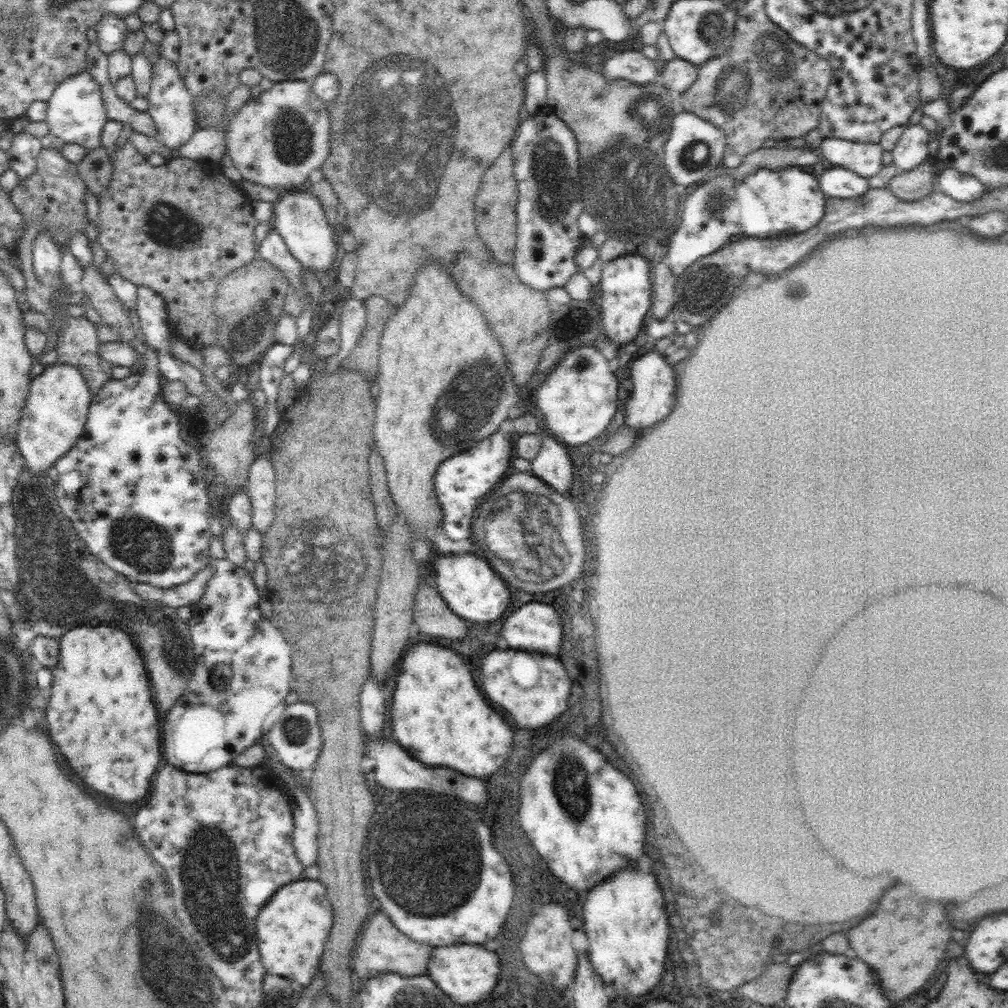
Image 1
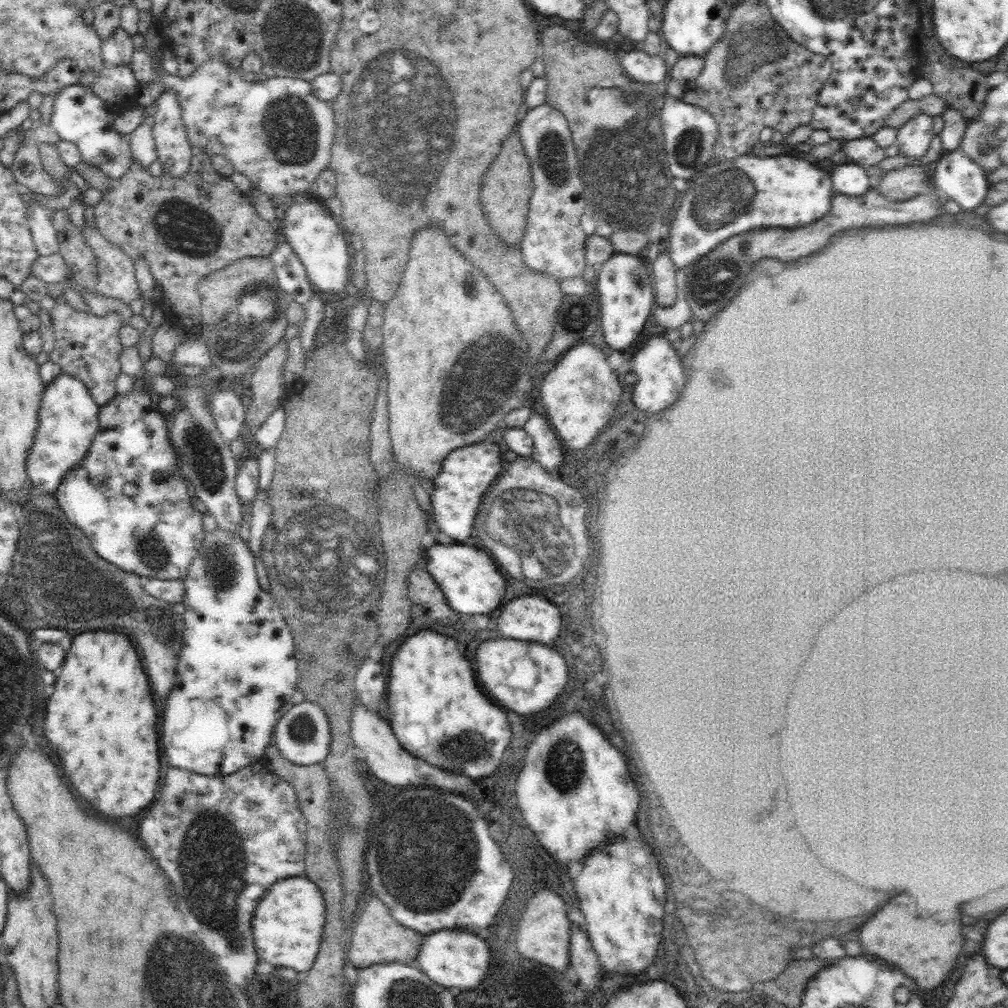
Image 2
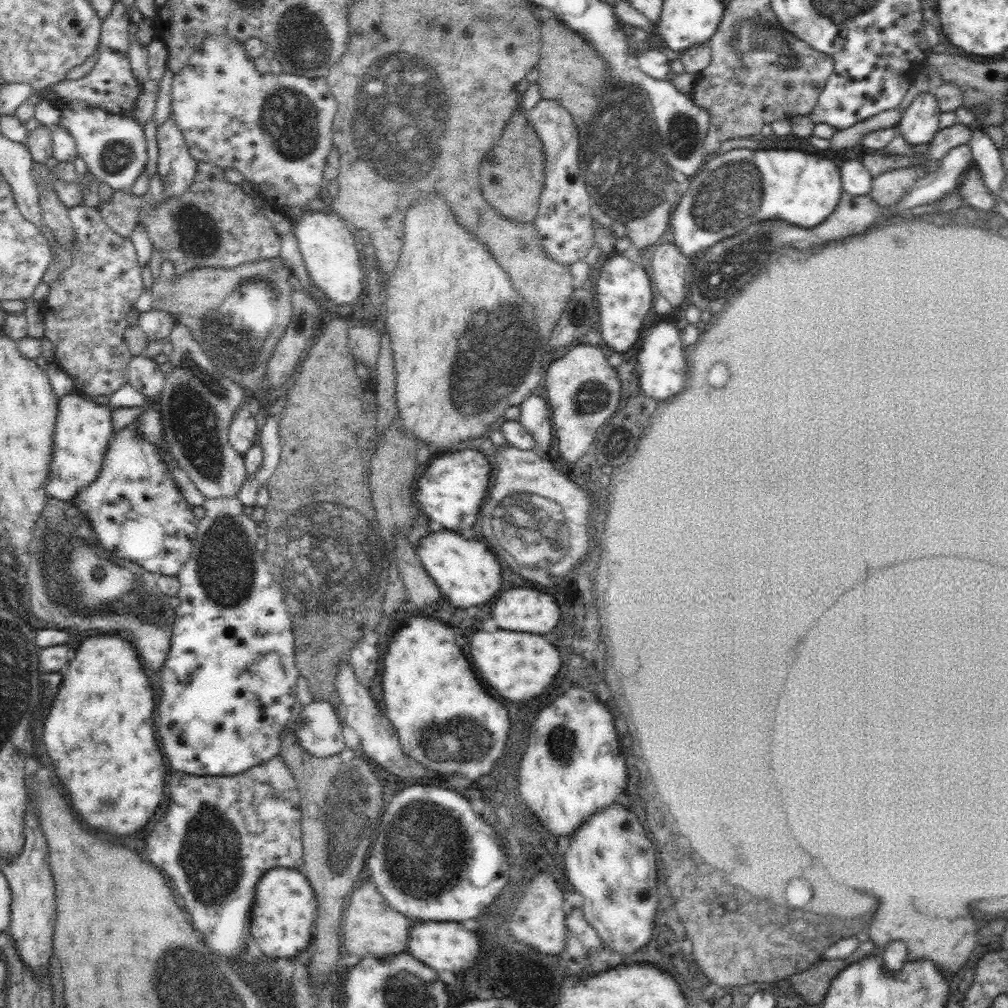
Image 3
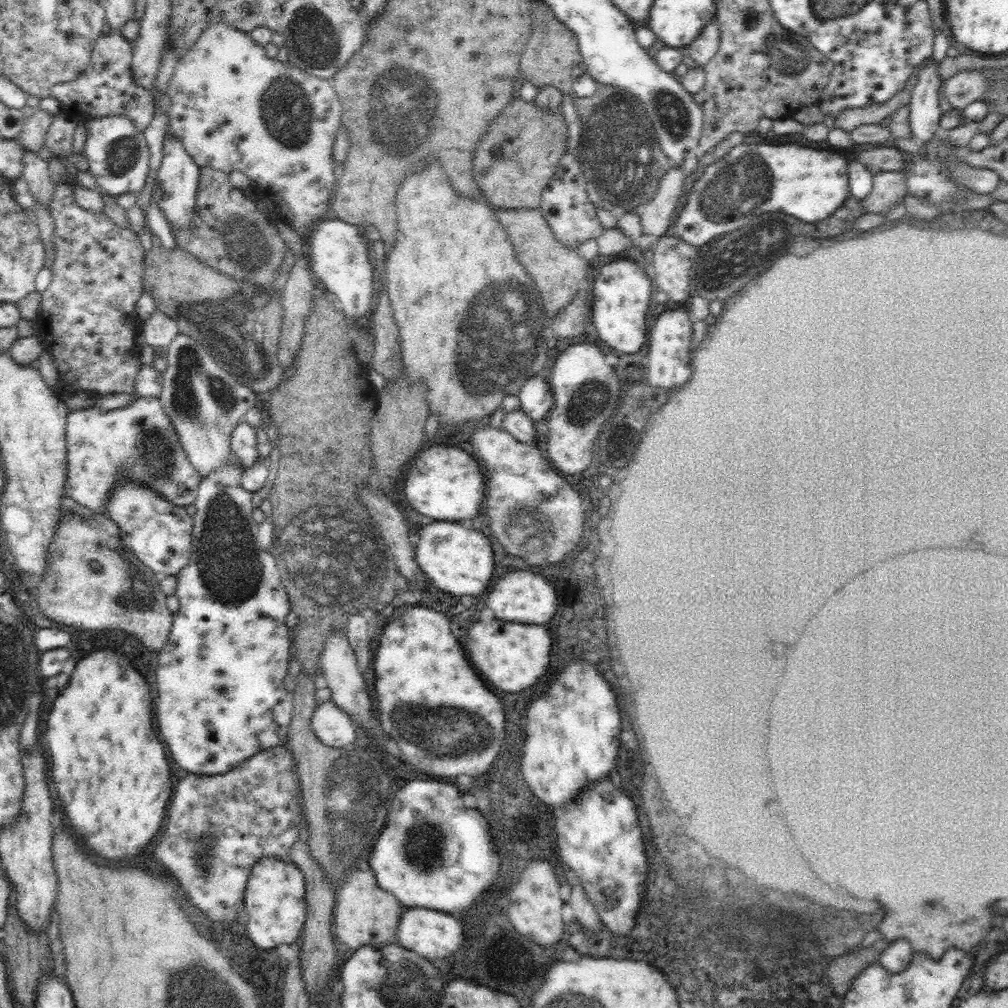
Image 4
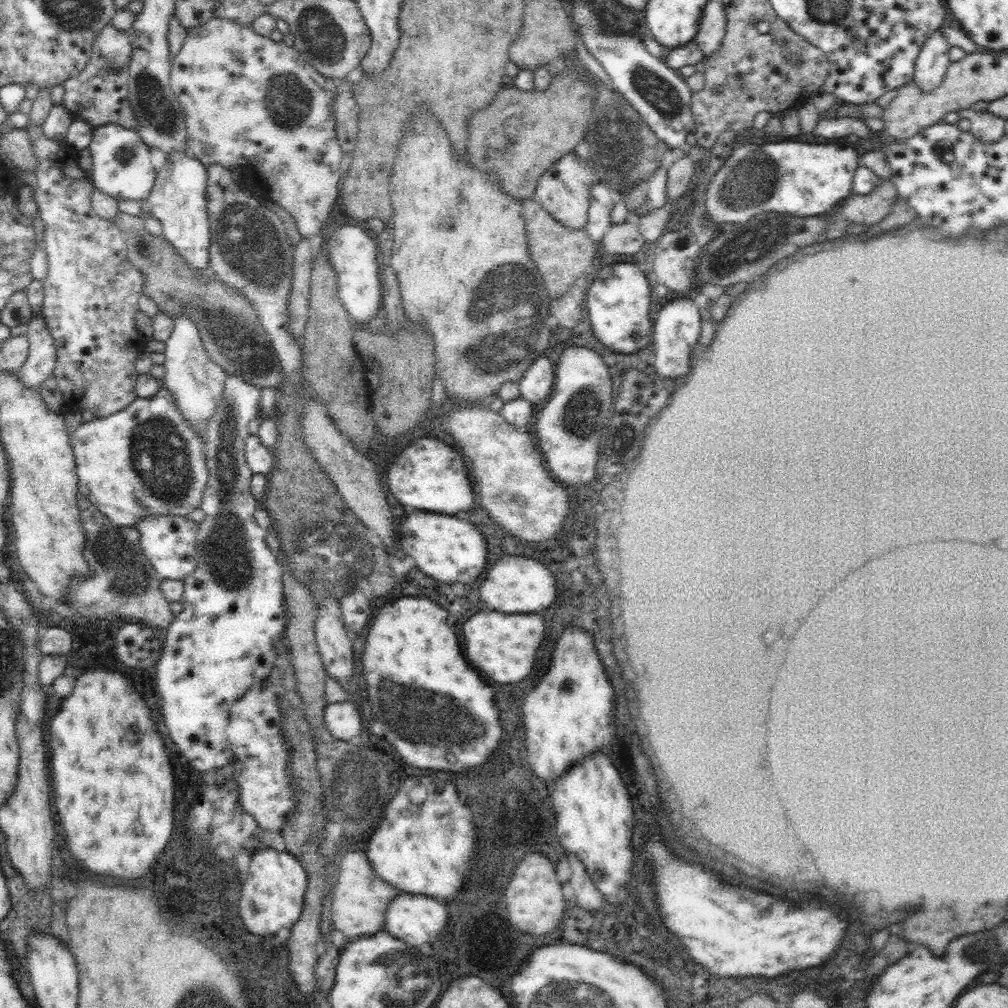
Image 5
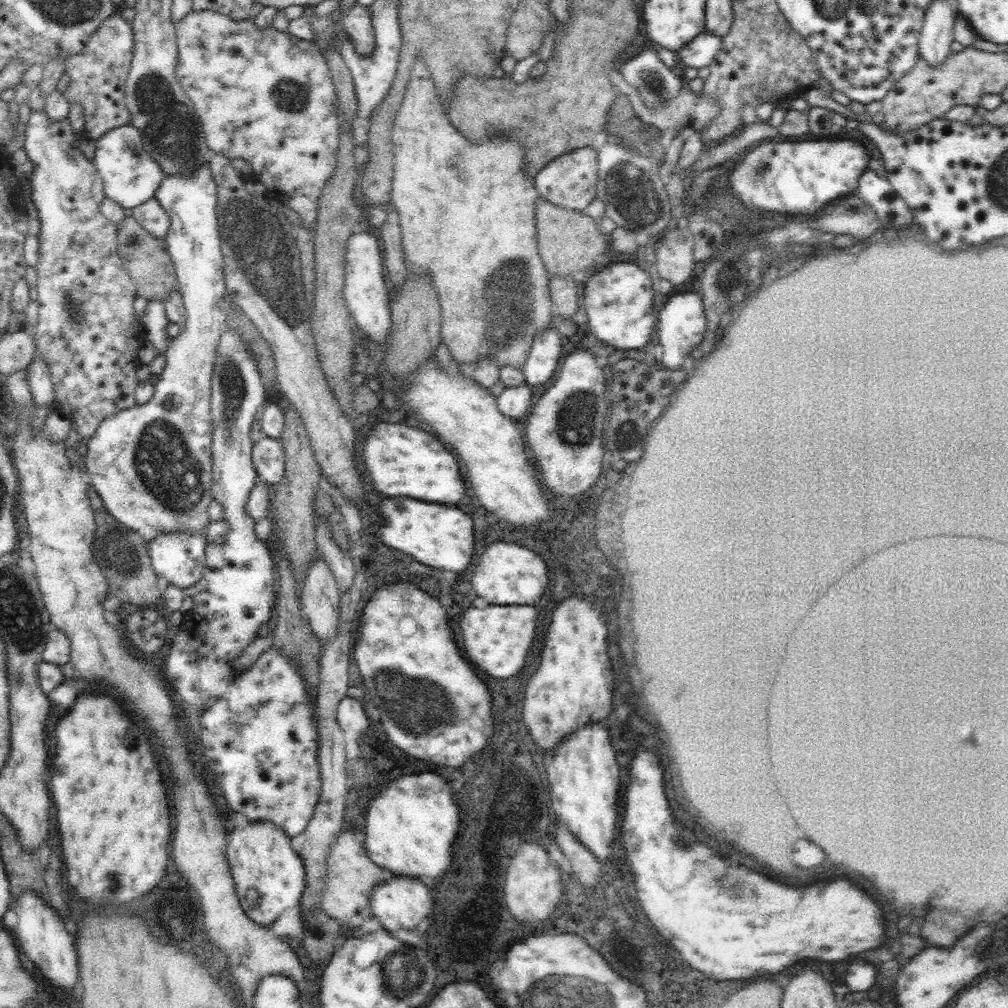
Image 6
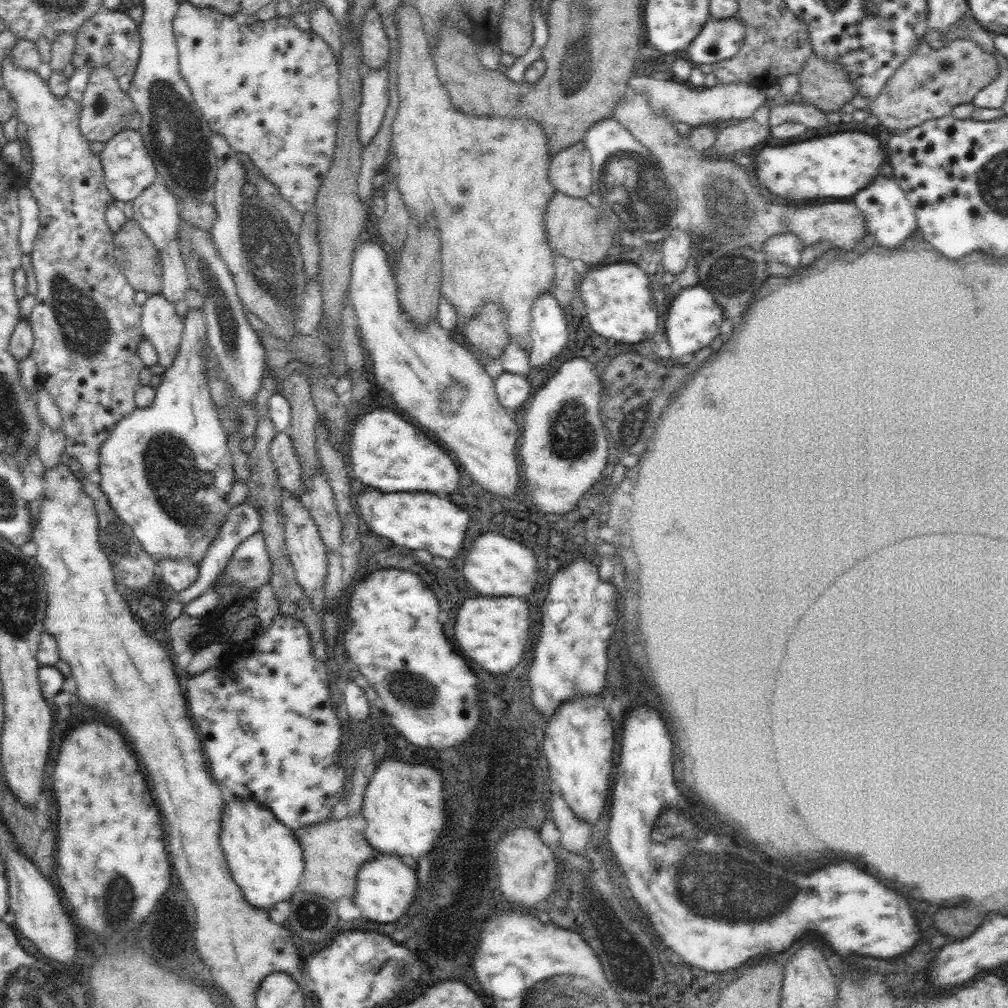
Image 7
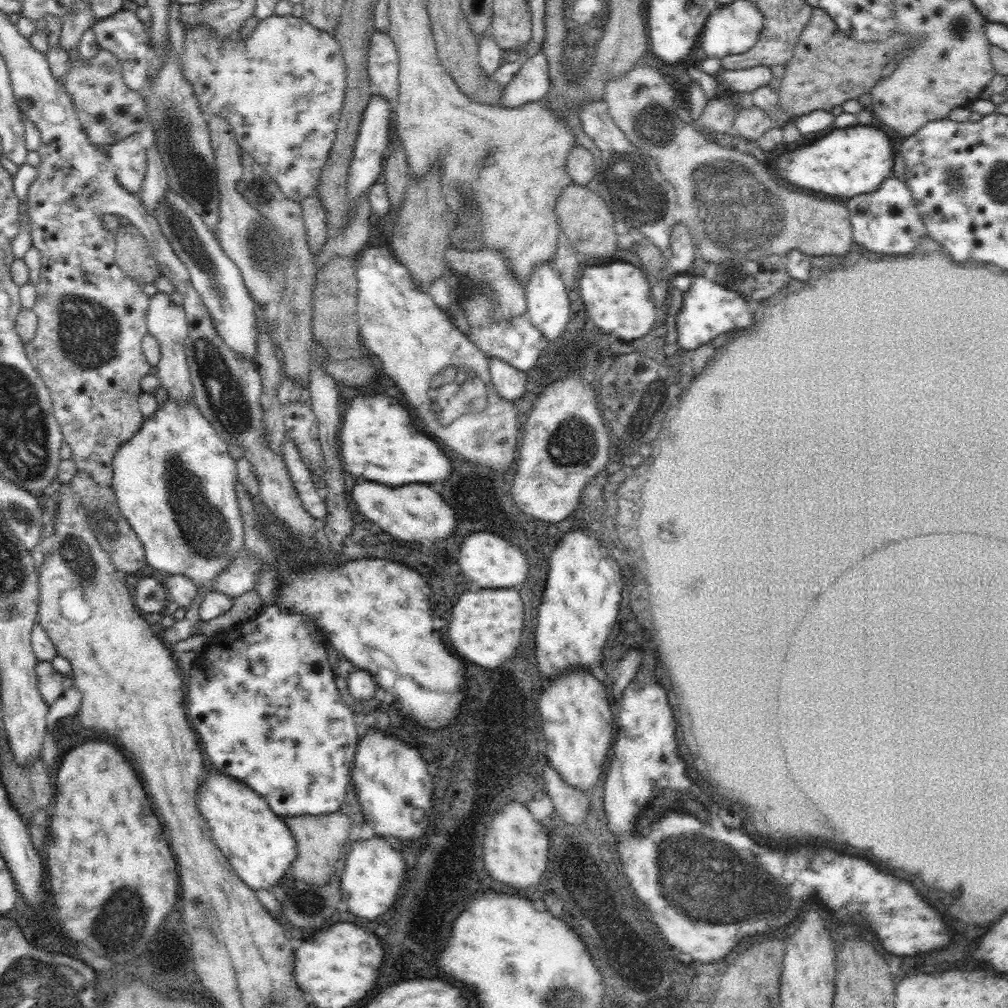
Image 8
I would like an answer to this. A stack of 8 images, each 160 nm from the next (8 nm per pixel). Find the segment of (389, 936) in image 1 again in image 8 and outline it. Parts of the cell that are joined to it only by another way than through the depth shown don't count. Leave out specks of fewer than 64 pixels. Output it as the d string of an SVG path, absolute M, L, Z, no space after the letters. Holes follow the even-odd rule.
M339 810L322 815L303 814L284 817L283 821L288 825L298 847L298 856L292 863L290 874L308 884L316 884L316 886L328 884L330 876L335 872L336 862L345 848L344 843L348 840L354 819Z

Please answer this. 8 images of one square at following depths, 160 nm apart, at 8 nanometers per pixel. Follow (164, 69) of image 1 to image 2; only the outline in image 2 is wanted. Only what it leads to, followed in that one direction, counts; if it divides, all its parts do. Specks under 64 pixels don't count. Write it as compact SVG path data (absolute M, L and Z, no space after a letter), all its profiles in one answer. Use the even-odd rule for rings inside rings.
M164 90L157 98L152 123L157 159L166 173L179 177L188 172L194 151L187 137L176 92Z

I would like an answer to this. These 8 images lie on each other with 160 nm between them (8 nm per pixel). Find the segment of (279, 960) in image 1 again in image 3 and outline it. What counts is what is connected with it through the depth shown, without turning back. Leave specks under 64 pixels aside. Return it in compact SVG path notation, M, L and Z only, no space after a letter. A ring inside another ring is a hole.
M272 868L257 882L251 914L251 934L262 952L275 958L298 956L313 940L318 915L315 890L299 869Z

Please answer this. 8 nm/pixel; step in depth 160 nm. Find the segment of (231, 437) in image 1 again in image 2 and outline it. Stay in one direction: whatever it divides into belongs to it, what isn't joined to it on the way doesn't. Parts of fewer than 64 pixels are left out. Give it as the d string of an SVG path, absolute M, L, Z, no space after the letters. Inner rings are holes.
M288 339L280 340L278 345L260 357L254 366L250 378L250 397L252 403L246 408L246 426L240 433L239 440L246 444L242 457L247 455L250 442L255 432L262 427L271 412L279 406L282 397L282 374L288 353Z

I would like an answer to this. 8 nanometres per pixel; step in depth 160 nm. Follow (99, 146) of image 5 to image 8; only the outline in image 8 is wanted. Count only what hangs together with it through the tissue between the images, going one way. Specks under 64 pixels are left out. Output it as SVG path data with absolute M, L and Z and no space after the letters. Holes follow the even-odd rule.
M134 133L121 141L110 145L107 155L110 157L110 162L115 170L118 182L130 193L139 195L141 193L141 186L145 179L145 172L147 169L147 154L143 140L145 133Z

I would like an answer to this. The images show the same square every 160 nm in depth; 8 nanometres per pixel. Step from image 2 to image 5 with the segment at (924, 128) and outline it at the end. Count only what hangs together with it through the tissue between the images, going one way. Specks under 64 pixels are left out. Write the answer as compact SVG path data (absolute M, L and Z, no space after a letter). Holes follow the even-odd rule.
M939 28L931 33L920 49L915 60L913 80L923 92L932 92L944 81L948 65L951 63L948 58L949 48L950 45Z

